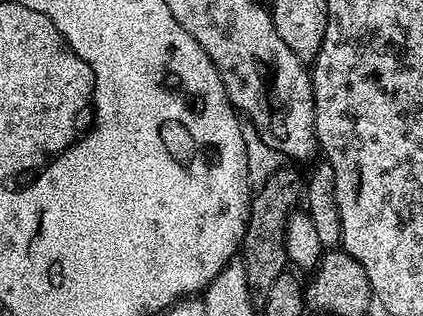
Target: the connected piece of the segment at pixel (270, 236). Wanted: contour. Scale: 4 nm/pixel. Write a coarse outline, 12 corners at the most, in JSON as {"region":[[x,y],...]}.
{"region":[[281,166],[255,189],[242,263],[264,294],[286,272],[288,215],[305,177]]}

